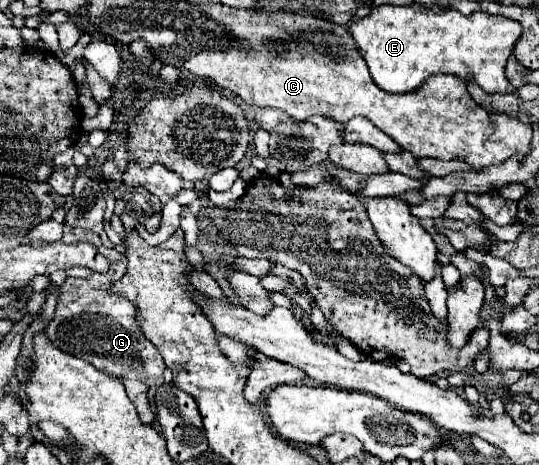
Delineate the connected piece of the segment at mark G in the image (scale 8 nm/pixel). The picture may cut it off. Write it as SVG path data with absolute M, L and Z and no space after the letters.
M123 256L109 258L111 266L107 272L95 272L91 278L67 278L59 288L59 300L55 318L47 326L49 340L63 352L81 356L91 362L97 370L105 374L121 376L121 382L127 390L127 396L137 408L137 414L143 424L151 426L155 416L149 408L147 392L157 382L163 382L165 362L155 346L143 336L141 328L135 322L135 306L119 296L111 296L109 288L125 274L127 262Z

